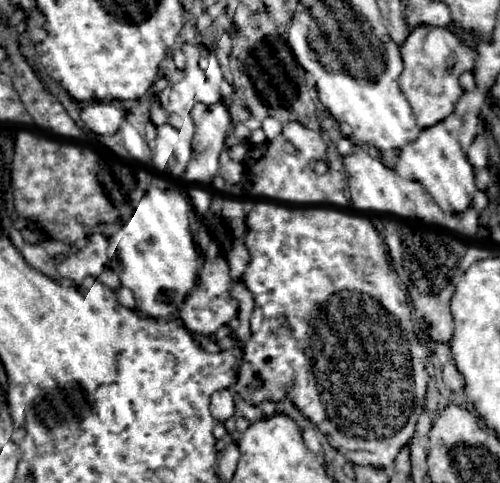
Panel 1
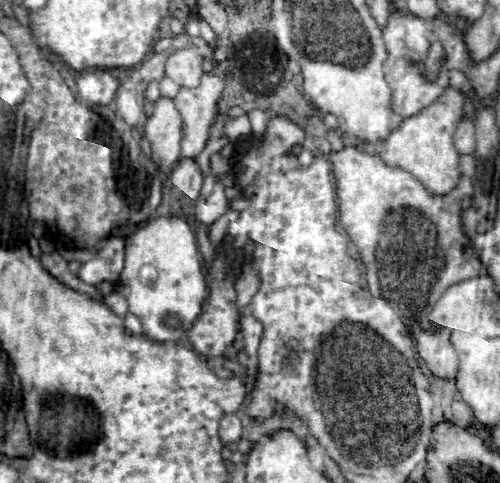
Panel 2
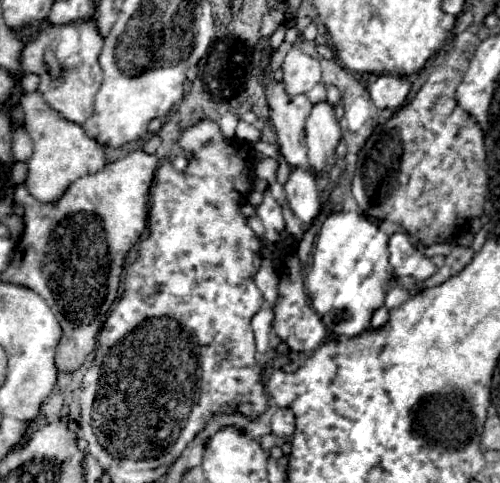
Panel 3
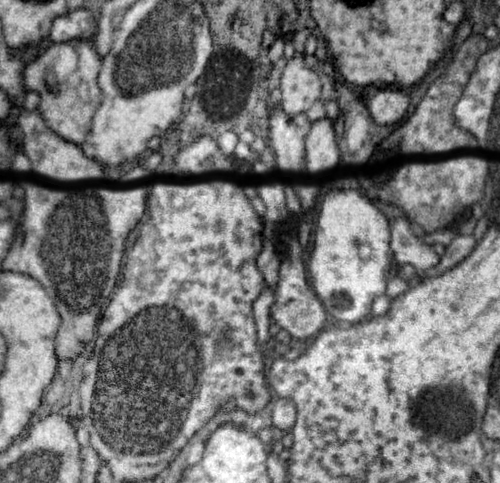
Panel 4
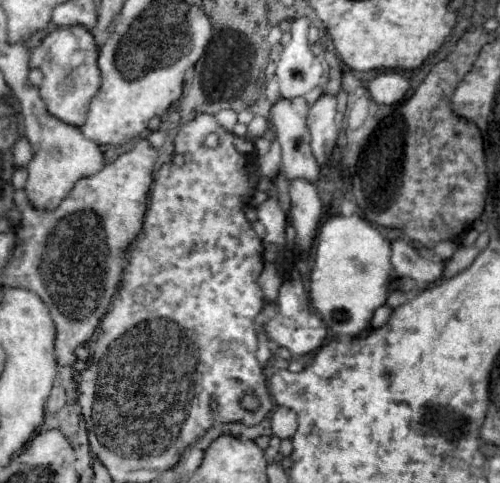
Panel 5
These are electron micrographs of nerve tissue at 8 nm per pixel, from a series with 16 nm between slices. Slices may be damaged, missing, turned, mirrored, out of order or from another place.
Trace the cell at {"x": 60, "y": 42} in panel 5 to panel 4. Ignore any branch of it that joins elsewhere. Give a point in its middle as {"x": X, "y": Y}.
{"x": 68, "y": 113}

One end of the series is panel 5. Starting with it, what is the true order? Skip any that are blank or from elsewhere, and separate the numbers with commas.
5, 1, 4, 3, 2

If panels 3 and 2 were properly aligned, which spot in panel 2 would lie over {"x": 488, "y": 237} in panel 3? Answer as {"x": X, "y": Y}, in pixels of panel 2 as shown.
{"x": 24, "y": 243}

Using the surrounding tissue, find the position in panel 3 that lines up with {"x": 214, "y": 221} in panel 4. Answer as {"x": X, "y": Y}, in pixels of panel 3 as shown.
{"x": 213, "y": 238}

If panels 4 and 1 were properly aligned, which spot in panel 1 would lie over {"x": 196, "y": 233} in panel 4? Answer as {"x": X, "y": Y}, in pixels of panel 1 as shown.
{"x": 313, "y": 221}

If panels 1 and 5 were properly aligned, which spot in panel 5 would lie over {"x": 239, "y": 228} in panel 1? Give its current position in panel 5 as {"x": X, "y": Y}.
{"x": 268, "y": 253}

